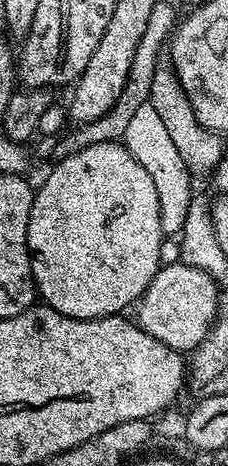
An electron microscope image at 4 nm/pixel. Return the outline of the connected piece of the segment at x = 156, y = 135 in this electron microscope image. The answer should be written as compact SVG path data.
M142 100L129 116L124 128L122 142L127 149L138 158L138 162L145 167L146 172L154 181L154 186L158 190L159 214L162 218L162 230L166 236L179 235L185 224L189 206L193 202L192 175L188 167L182 160L182 154L175 149L174 142L167 133L166 126L163 125L162 118L158 115L158 110L149 100Z

